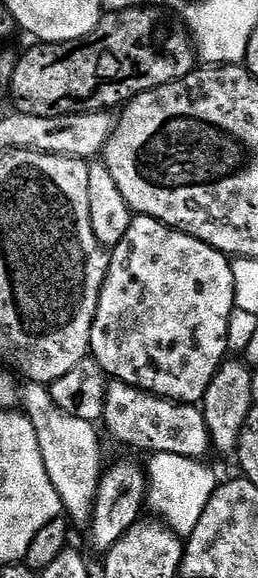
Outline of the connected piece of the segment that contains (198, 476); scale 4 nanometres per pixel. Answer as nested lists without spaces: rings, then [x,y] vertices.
[[[153,453],[149,457],[148,467],[148,504],[159,512],[167,528],[179,536],[188,538],[192,530],[196,530],[196,522],[200,522],[200,514],[204,514],[204,506],[212,498],[220,480],[216,478],[204,463],[176,454]]]

